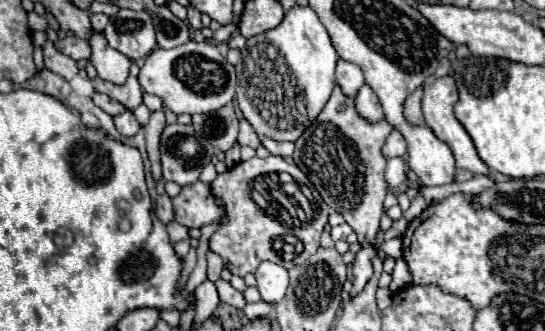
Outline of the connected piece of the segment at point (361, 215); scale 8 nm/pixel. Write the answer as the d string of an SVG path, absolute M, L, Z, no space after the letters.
M338 84L334 86L334 92L306 132L296 140L294 160L304 170L304 174L310 178L314 188L320 192L324 202L334 208L338 214L344 216L344 220L350 224L350 228L358 234L358 242L362 248L356 252L354 264L352 264L352 290L350 296L354 298L360 294L374 274L372 258L376 256L374 240L380 230L380 216L384 214L384 198L388 192L388 186L384 182L384 168L386 158L382 156L382 144L386 136L394 130L392 124L386 120L380 120L378 124L370 124L368 120L362 120L356 110L356 98L346 96Z

